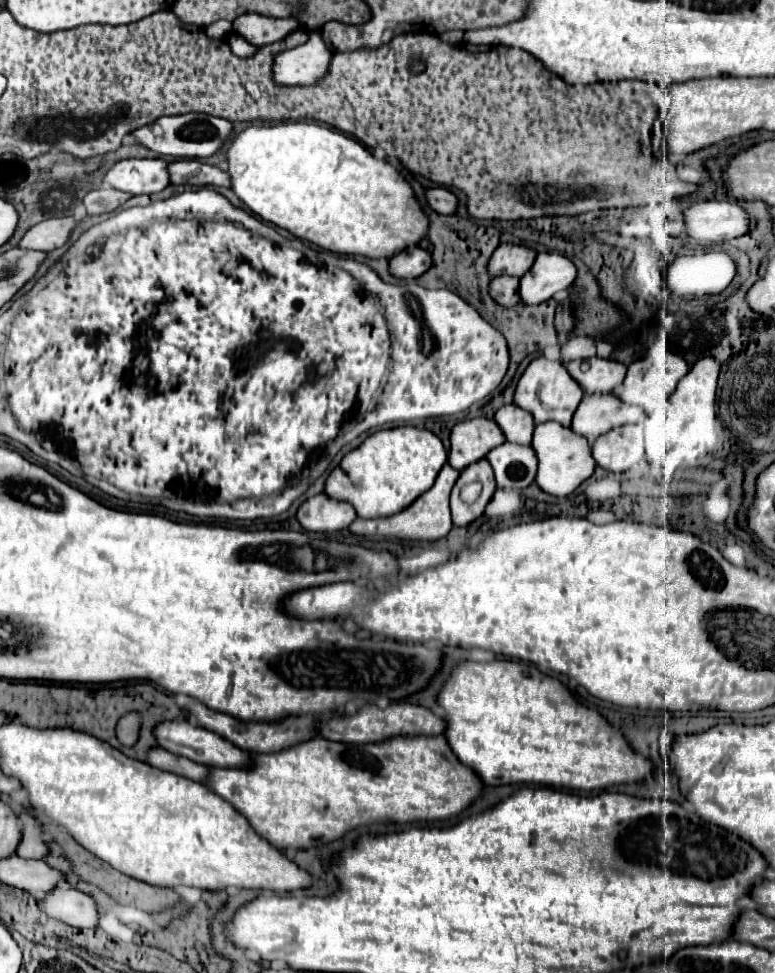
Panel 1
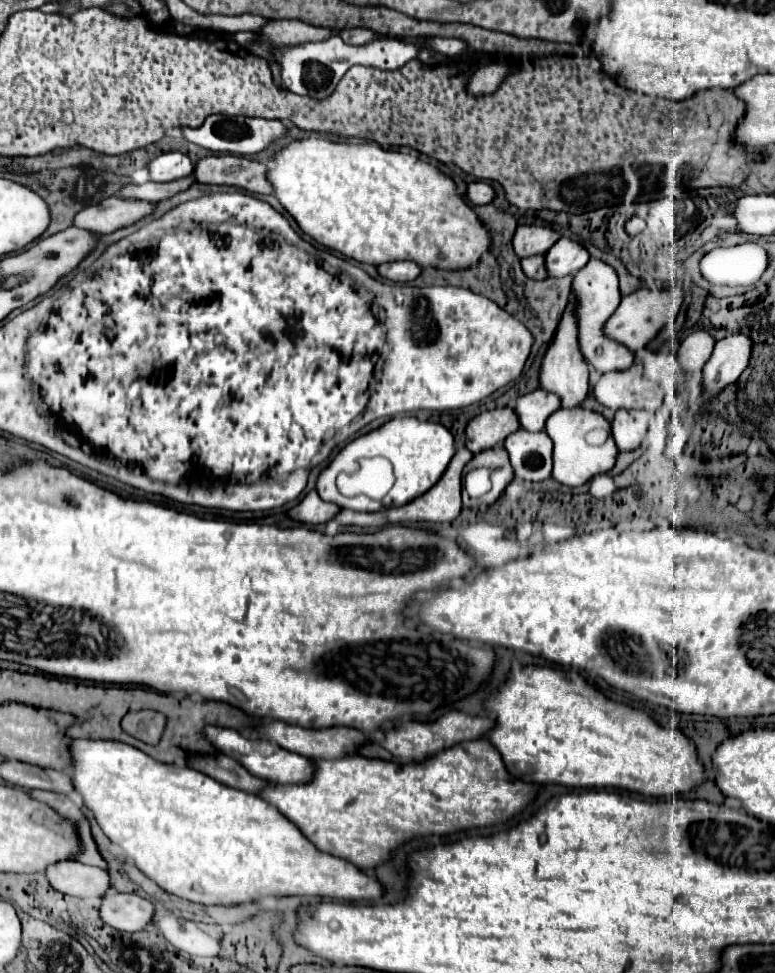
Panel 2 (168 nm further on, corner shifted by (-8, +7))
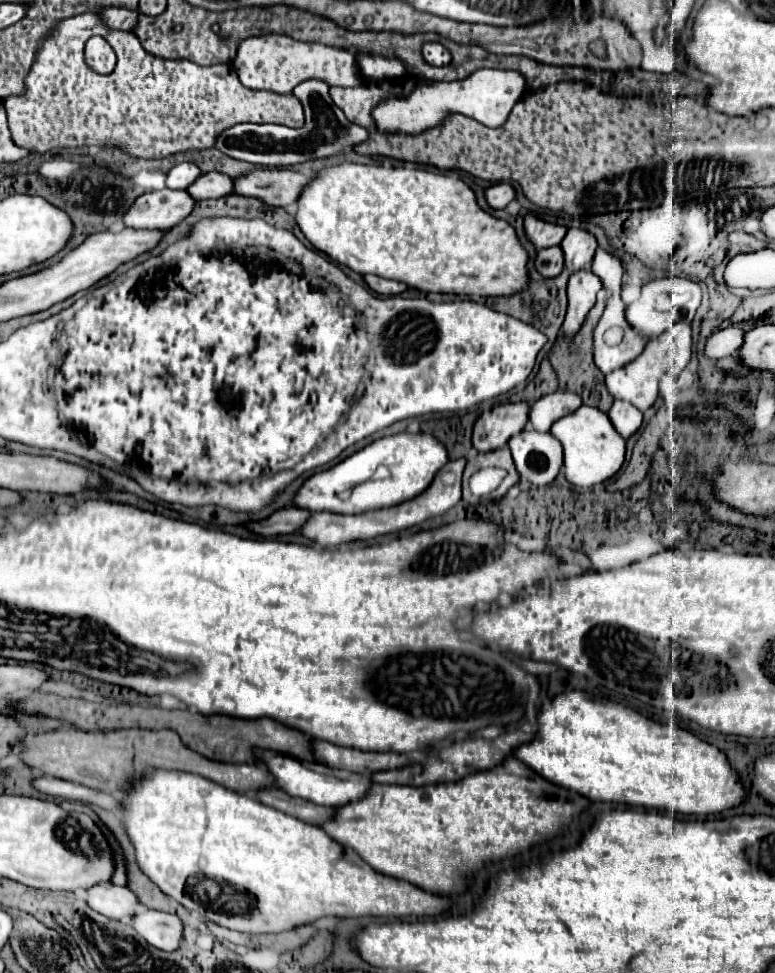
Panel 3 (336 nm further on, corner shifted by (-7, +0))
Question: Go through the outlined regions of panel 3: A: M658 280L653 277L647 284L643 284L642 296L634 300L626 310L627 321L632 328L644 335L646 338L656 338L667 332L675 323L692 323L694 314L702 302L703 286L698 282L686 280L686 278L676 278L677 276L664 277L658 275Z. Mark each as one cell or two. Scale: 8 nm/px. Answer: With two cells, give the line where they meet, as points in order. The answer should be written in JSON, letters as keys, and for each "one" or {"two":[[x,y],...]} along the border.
{"A":"one"}

